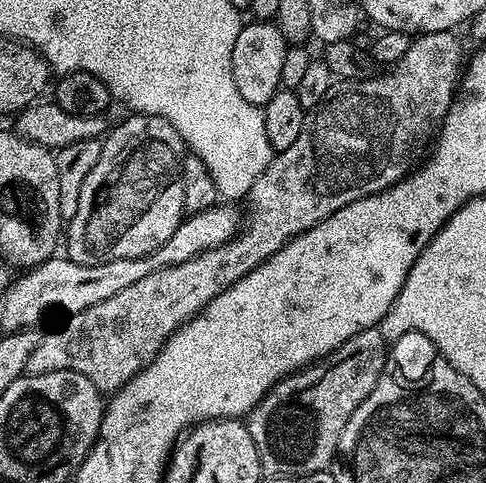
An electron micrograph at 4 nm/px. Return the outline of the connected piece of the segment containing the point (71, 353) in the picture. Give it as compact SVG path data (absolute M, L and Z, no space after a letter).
M437 31L436 33L428 33L427 35L417 36L411 42L408 53L404 53L404 57L396 64L387 75L371 74L368 79L359 79L353 84L354 91L338 91L335 90L329 97L323 99L319 107L313 108L307 114L304 121L304 129L300 133L300 137L296 137L296 141L292 141L292 145L288 145L288 149L277 152L271 158L270 162L265 164L264 173L260 175L252 185L250 194L245 196L246 211L244 207L244 219L250 222L250 228L239 230L234 238L229 239L223 247L212 247L207 251L200 253L186 261L180 261L171 267L161 267L158 271L148 273L148 277L140 277L140 281L136 281L136 285L128 285L128 289L120 289L120 293L116 293L107 300L102 300L96 305L92 305L88 309L84 309L80 313L69 316L65 320L66 323L59 331L54 331L51 335L46 335L37 340L34 344L34 352L30 355L30 360L26 362L26 371L32 375L40 373L48 373L49 371L75 371L84 377L88 377L92 381L92 385L96 385L99 392L117 393L162 350L167 339L182 326L183 323L194 318L208 304L210 304L219 293L225 288L231 287L236 281L240 281L250 271L255 271L260 264L266 260L272 259L274 254L279 251L284 244L290 239L295 239L300 233L307 231L309 227L316 226L320 221L324 221L332 213L336 213L340 209L344 209L344 205L354 203L357 199L366 199L369 195L378 195L381 191L387 191L400 180L405 179L411 170L410 162L414 159L418 147L422 147L426 143L426 138L433 136L439 130L440 124L446 118L450 104L453 103L456 94L456 88L460 82L460 72L464 67L464 59L462 63L462 43L457 39L454 31Z

